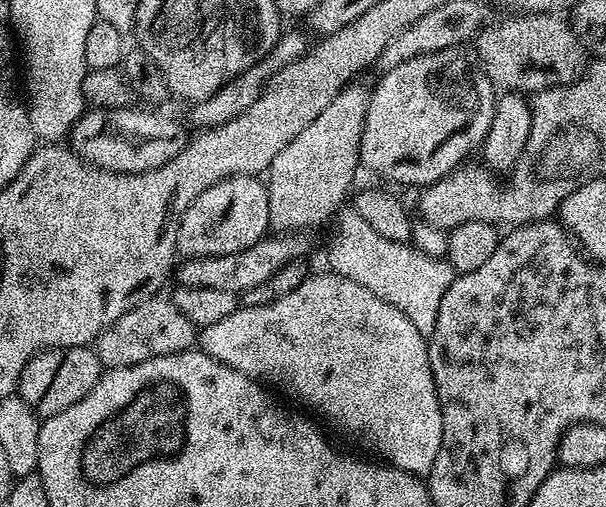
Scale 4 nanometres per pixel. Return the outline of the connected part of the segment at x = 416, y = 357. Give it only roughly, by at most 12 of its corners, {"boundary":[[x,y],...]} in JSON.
{"boundary":[[333,271],[200,348],[429,474],[427,338]]}

